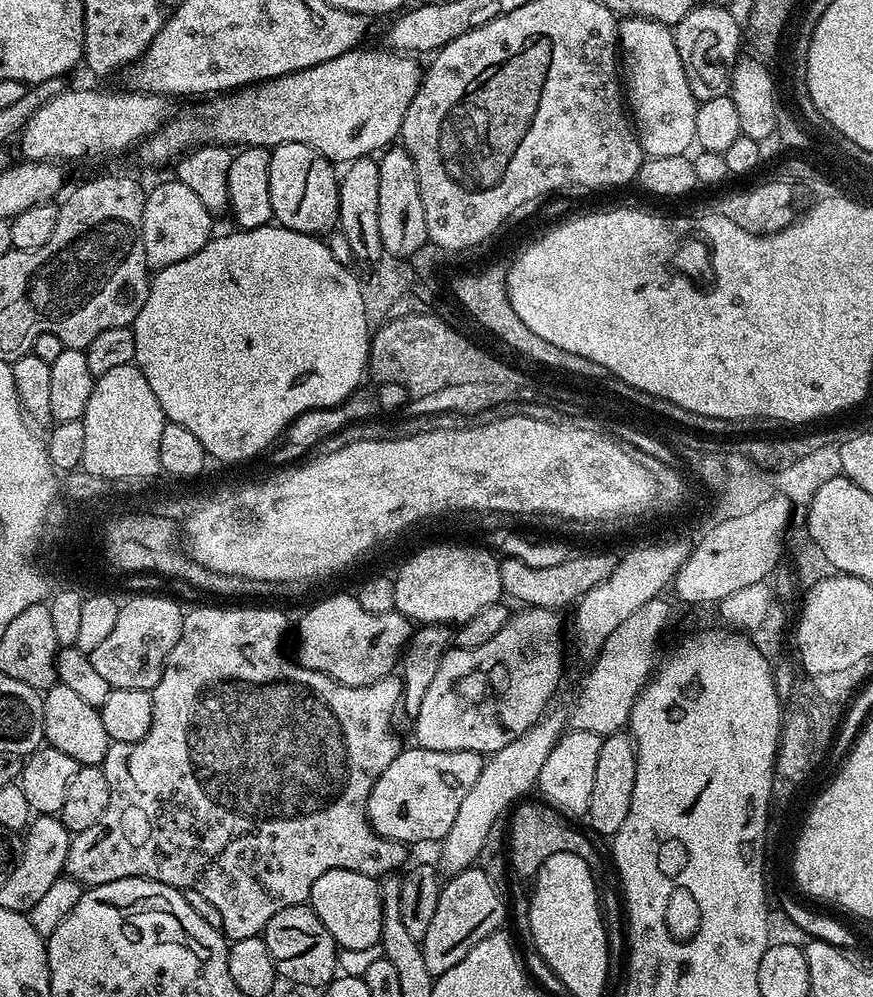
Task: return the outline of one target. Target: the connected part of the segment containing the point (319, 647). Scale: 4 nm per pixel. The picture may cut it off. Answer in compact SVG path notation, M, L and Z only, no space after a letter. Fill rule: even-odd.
M355 595L328 596L301 618L295 655L305 668L318 670L339 684L366 686L393 675L413 631L413 621L401 612L370 614L370 610L362 610Z

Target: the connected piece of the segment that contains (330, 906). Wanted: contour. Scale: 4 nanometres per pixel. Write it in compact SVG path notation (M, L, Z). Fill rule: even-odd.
M326 870L310 890L308 899L312 912L318 914L322 926L330 930L337 949L368 952L379 945L382 934L382 896L380 880L358 874L354 870Z

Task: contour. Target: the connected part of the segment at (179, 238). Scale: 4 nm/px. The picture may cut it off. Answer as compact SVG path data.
M175 178L164 180L153 192L149 191L144 198L142 210L142 246L146 250L146 262L149 269L159 270L182 262L202 250L214 235L212 229L214 213L202 206L202 201L194 195L190 186L182 186Z

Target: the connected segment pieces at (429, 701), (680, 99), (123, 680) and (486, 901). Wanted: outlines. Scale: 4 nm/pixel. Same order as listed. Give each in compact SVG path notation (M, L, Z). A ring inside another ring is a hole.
M555 608L519 609L520 613L509 615L506 626L485 642L473 648L453 647L442 658L438 674L430 681L426 698L415 712L415 747L426 750L466 750L491 754L510 746L514 738L526 734L530 726L540 721L540 717L549 711L552 699L560 688L560 679L564 676L564 644L560 641L560 615Z
M630 16L624 19L621 19L618 24L618 56L619 59L622 61L622 88L623 91L626 93L626 104L627 107L630 109L630 116L631 119L634 121L634 127L639 135L640 144L644 148L645 153L648 156L683 156L689 150L688 147L693 147L694 141L696 139L696 135L694 134L694 118L696 117L696 109L698 107L698 101L694 98L694 94L690 94L690 84L686 82L686 70L682 66L682 58L678 58L678 46L676 45L676 34L675 31L669 25L663 24L662 22L658 22L657 20L651 20L650 18L646 18L645 16Z
M136 596L120 605L114 631L90 654L99 676L106 678L111 688L146 690L158 686L164 673L170 650L178 642L184 625L185 609L180 609L168 596Z
M473 866L461 872L451 873L443 881L438 894L438 907L434 910L434 918L426 929L426 938L422 938L420 949L422 959L426 961L426 970L435 978L446 974L450 966L458 966L482 938L492 932L501 931L504 920L504 896L490 883L490 878L482 874L479 866Z

